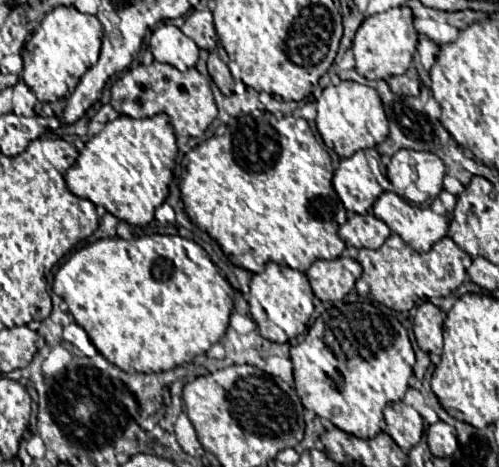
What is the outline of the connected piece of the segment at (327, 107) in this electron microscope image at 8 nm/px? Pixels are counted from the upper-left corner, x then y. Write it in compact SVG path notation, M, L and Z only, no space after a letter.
M341 82L337 86L327 86L321 94L317 102L317 130L329 148L341 158L347 158L359 150L381 144L389 134L389 122L381 98L373 88L357 82Z

